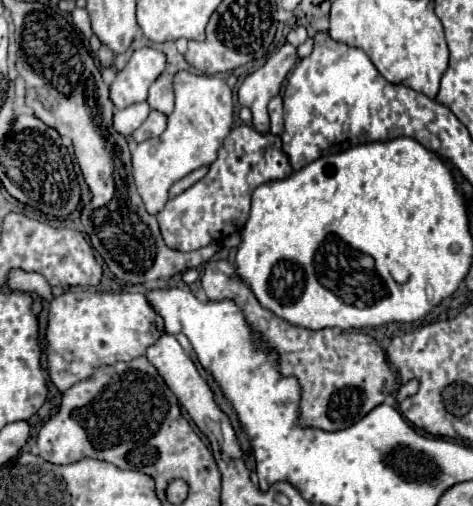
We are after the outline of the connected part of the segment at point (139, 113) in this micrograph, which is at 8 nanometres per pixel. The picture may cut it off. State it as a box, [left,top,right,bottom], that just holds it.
[114,103,150,139]

